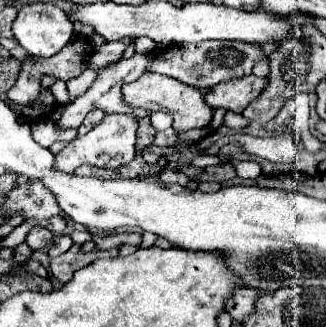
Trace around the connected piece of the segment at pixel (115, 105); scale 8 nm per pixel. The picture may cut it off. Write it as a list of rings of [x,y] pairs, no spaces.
[[[150,52],[150,54],[134,54],[134,56],[128,58],[128,60],[122,58],[122,60],[118,60],[116,64],[102,68],[102,70],[98,72],[94,84],[86,90],[86,94],[82,94],[82,96],[76,98],[72,104],[68,104],[66,110],[64,110],[64,114],[62,114],[62,118],[60,118],[56,124],[58,124],[60,128],[78,128],[78,126],[82,124],[84,116],[86,116],[90,110],[102,110],[104,114],[116,114],[116,112],[132,114],[134,118],[149,116],[152,126],[157,132],[172,126],[173,118],[170,114],[165,112],[150,113],[146,112],[146,110],[140,110],[140,108],[130,108],[130,106],[126,106],[126,102],[124,102],[124,98],[122,98],[122,94],[120,94],[120,86],[122,86],[122,84],[134,82],[134,80],[138,80],[138,78],[144,74],[144,70],[146,70],[146,66],[148,66],[148,62],[150,62],[150,58],[152,58],[154,54],[156,54],[156,52]]]

